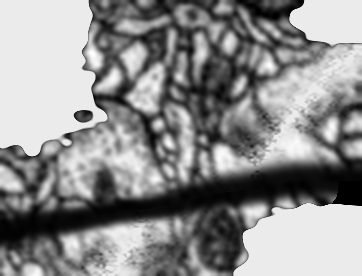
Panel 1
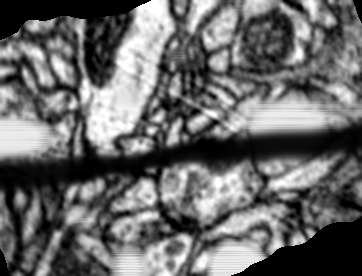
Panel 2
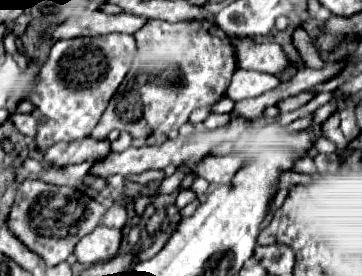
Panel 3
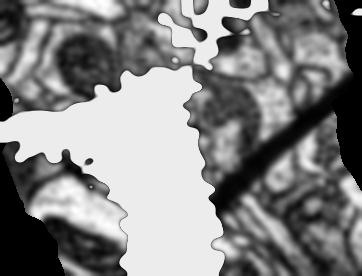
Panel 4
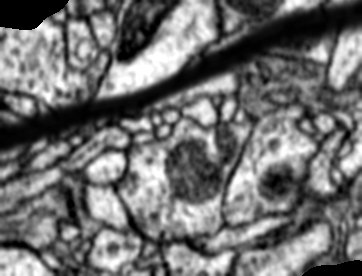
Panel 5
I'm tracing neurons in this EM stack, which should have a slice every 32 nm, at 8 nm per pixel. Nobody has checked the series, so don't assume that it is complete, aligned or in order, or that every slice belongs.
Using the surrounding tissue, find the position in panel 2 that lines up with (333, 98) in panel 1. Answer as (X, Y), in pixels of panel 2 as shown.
(48, 115)

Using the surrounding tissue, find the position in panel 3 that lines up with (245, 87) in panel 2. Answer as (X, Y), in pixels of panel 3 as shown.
(95, 186)

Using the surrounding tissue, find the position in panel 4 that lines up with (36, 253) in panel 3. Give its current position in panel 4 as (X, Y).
(42, 58)

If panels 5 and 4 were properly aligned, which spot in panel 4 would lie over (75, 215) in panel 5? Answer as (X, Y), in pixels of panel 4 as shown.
(297, 196)

